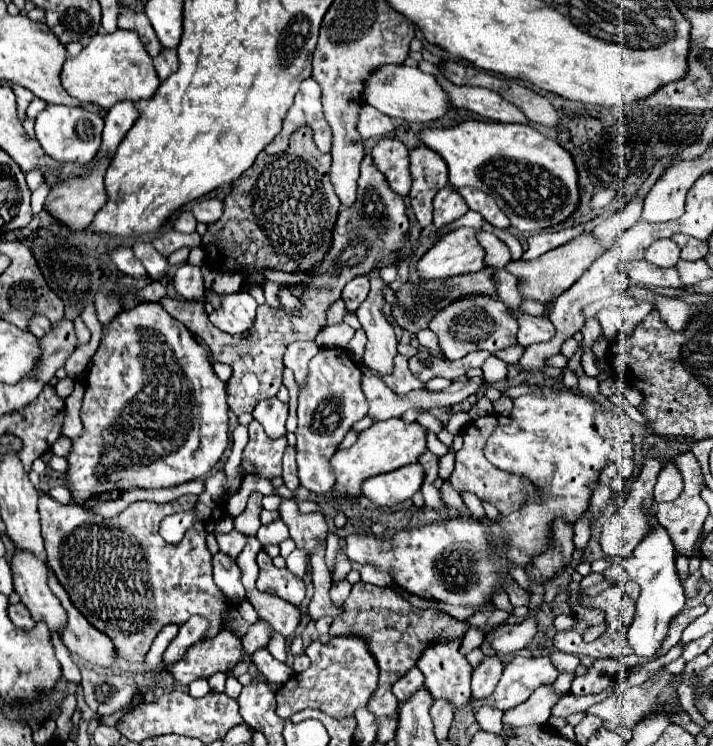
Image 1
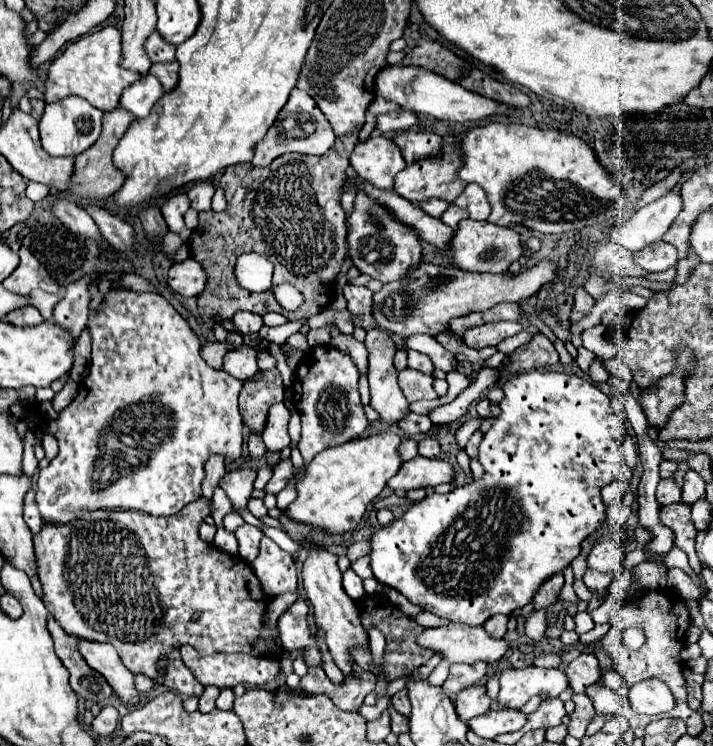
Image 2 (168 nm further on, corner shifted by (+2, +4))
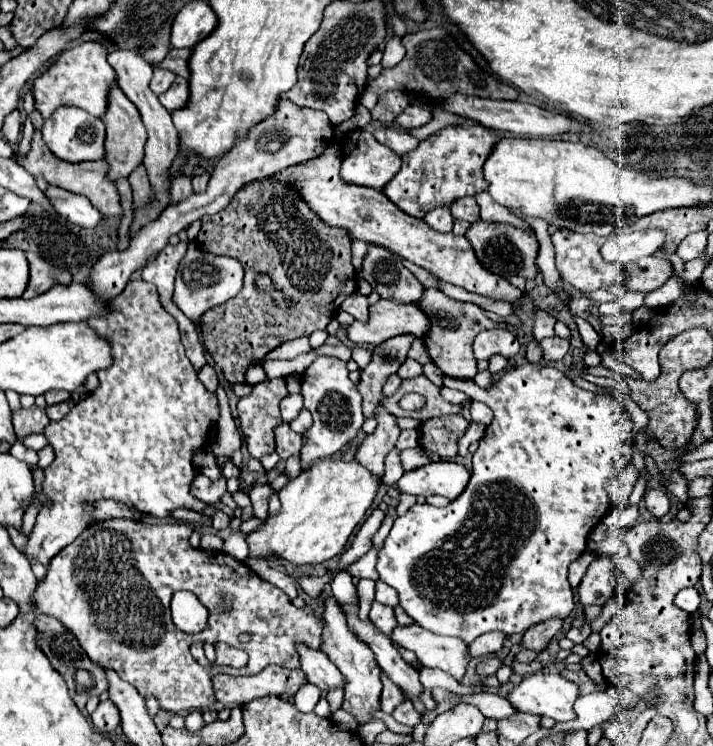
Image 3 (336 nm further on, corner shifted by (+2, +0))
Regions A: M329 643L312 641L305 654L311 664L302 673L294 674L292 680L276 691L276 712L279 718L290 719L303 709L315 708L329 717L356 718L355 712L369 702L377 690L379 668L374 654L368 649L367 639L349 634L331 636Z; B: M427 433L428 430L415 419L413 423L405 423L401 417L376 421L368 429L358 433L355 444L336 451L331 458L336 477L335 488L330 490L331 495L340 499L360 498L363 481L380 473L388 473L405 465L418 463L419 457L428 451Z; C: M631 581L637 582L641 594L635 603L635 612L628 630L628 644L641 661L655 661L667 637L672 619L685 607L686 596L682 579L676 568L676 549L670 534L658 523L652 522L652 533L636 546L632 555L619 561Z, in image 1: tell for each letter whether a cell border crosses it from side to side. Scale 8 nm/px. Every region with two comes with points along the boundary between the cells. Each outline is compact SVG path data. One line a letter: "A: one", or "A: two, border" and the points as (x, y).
A: one
B: one
C: one

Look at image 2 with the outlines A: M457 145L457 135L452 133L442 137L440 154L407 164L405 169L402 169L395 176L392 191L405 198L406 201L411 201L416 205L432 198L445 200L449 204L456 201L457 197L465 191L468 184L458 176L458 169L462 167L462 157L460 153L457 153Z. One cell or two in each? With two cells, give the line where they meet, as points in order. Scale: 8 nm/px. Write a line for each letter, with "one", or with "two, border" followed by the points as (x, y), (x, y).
A: one

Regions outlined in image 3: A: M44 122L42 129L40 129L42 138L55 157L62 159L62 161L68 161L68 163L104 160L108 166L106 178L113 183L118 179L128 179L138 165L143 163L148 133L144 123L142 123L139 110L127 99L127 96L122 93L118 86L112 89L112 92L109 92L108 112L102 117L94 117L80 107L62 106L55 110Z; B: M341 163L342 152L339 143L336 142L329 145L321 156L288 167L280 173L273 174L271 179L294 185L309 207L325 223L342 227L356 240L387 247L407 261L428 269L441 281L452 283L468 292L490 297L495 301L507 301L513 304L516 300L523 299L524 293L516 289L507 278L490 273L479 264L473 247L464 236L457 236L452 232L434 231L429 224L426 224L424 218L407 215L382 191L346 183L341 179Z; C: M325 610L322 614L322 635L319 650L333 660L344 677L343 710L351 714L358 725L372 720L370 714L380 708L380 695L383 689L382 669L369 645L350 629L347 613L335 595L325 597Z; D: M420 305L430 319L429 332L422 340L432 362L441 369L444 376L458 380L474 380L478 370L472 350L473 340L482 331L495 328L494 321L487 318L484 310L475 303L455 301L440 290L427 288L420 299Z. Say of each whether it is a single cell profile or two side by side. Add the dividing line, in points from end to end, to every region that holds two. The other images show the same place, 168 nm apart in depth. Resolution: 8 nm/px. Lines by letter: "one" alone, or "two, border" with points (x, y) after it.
A: two, border (100, 117), (105, 131), (103, 159)
B: one
C: one
D: one

